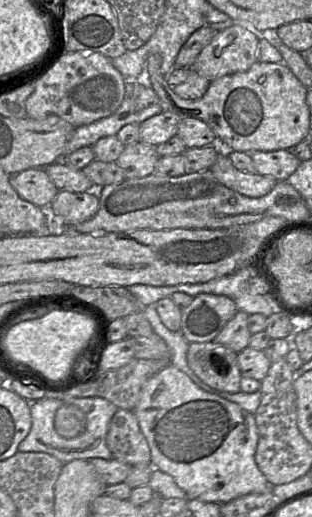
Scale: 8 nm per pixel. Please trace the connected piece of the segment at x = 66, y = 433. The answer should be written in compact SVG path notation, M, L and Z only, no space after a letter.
M72 397L41 399L31 404L32 426L27 437L19 444L18 452L46 453L63 464L76 459L112 459L106 436L109 423L118 410L110 401L101 397Z

